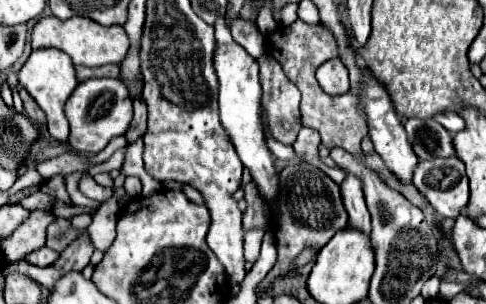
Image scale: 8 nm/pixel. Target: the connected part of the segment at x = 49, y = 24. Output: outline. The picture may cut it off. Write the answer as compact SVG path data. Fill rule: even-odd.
M43 16L33 26L31 32L33 48L57 48L71 56L73 64L83 66L103 66L103 64L119 64L129 52L129 36L123 26L101 26L89 18L73 16L69 20L59 20L55 16Z

